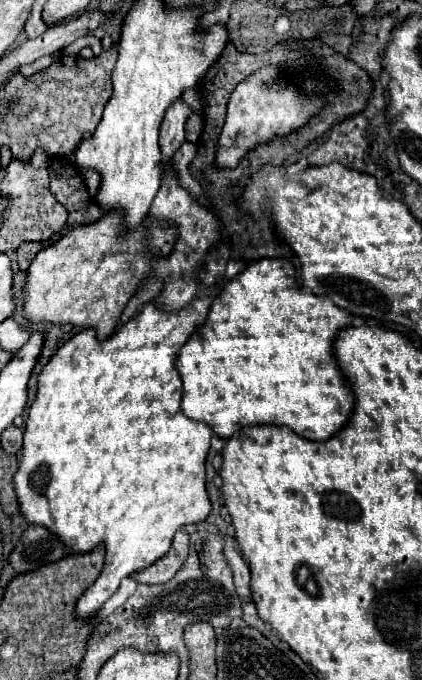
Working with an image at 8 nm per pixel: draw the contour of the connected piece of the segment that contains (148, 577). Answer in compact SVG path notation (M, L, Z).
M181 530L175 534L171 550L161 560L153 562L149 568L135 572L133 578L143 584L163 584L165 580L171 580L175 576L175 572L187 560L187 552L189 552L189 534Z

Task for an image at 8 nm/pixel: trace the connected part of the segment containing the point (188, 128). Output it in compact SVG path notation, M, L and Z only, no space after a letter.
M193 112L189 118L187 118L187 124L185 124L185 132L187 132L187 140L189 142L197 142L199 140L199 134L203 130L203 116Z

